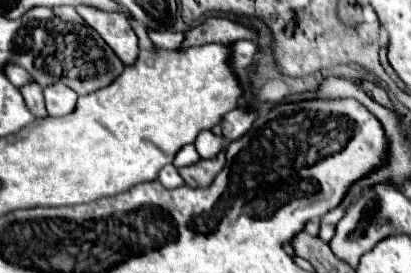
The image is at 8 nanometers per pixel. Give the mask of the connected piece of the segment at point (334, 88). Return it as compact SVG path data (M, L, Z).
M326 78L320 90L312 92L314 98L354 98L362 102L362 90L358 90L350 80L344 78Z

